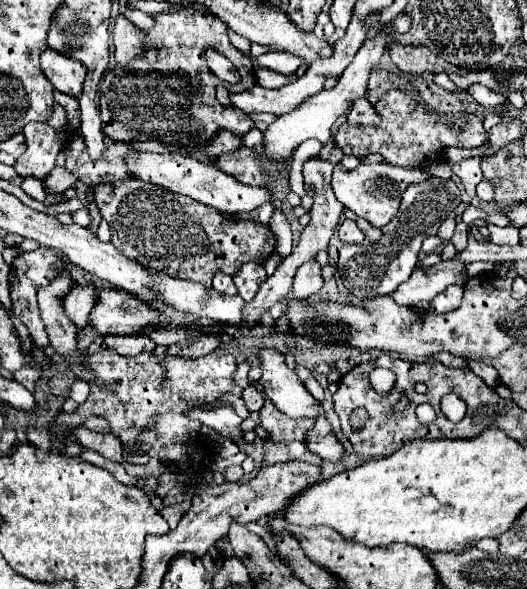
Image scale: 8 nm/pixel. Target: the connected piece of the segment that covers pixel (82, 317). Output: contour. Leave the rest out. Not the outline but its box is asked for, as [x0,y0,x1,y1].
[65,283,95,329]

